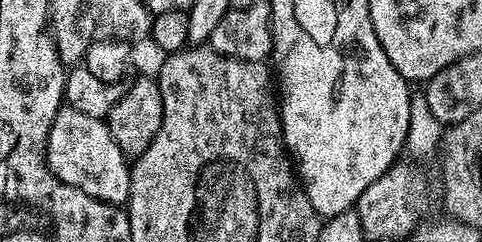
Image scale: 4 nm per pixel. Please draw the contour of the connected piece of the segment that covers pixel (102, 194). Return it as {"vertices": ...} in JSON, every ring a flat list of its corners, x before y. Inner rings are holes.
{"vertices":[[63,105,51,125,51,133,45,142,45,160,51,173,75,189,83,189,91,197,110,205,125,205,129,201,131,189,130,160,115,145,109,124,105,119,87,117,79,109]]}

